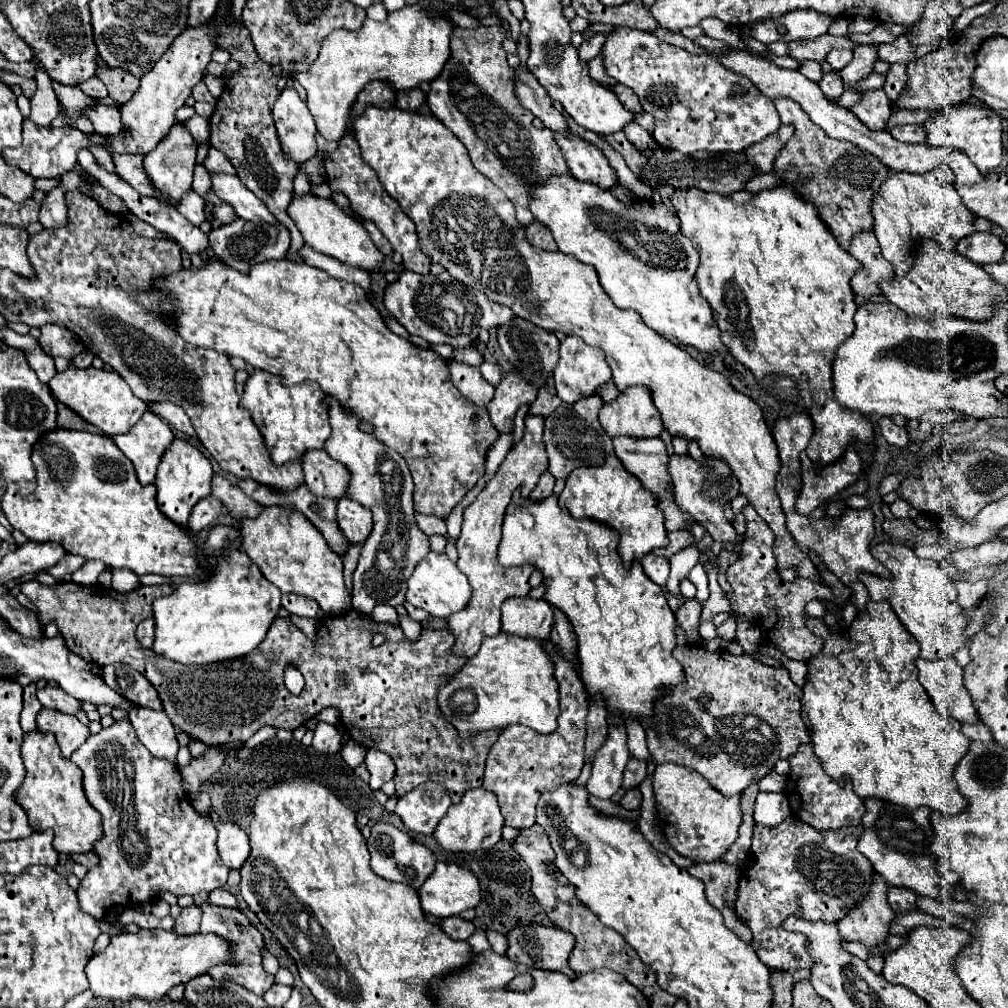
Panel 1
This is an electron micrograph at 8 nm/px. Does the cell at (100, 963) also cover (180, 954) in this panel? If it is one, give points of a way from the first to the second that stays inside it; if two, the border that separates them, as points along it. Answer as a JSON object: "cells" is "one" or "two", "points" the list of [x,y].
{"cells":"one","points":[[141,975],[165,965],[175,958]]}

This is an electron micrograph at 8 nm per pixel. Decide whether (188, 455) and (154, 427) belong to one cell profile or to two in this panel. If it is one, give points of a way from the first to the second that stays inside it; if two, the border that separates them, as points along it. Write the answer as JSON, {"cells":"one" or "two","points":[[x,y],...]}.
{"cells":"two","points":[[154,484],[156,480],[157,468],[161,463],[163,454],[165,454],[165,452],[172,446],[172,441],[175,441],[176,438]]}

